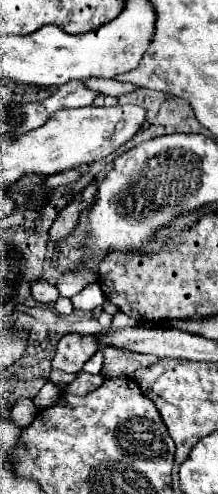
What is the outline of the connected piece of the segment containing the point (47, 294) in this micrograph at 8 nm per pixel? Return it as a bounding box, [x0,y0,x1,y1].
[31,279,59,303]

